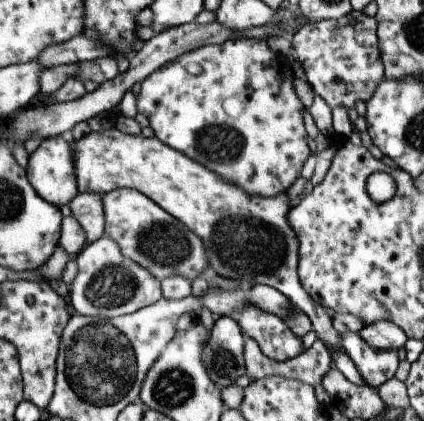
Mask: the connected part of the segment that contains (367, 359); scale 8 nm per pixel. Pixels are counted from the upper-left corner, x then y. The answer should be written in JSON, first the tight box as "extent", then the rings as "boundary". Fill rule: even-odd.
{"extent":[337,332,399,389],"boundary":[[[337,332],[337,336],[366,386],[377,389],[394,377],[399,365],[395,350],[373,350],[359,338],[359,334],[353,332]]]}

